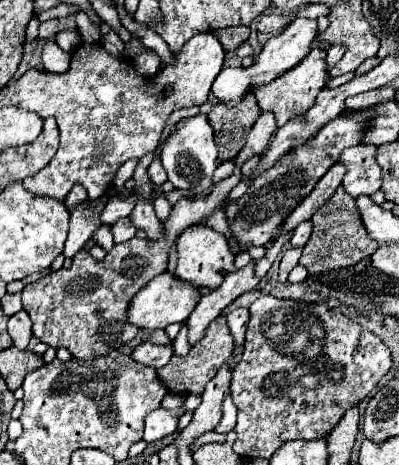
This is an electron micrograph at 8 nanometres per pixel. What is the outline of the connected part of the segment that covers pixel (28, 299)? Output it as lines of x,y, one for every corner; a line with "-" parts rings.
262,113
254,123
244,149
234,159
236,164
234,173
214,185
212,193
204,199
188,201
180,199
174,207
170,217
162,223
162,239
140,239
134,237
122,245
114,245
102,261
94,259
88,251
80,251
72,259
70,269
58,269
32,285
26,285
22,291
24,311
32,319
32,335
38,337
42,343
58,349
66,347
78,359
92,359
96,355
106,355
136,337
140,331
128,321
128,307
134,295
146,287
156,275
168,269
170,247
174,239
182,233
182,229
190,227
192,223
200,223
202,219
210,217
218,207
227,203
227,195
242,177
241,168
250,157
262,155
270,143
270,137
276,131
276,119
272,113

